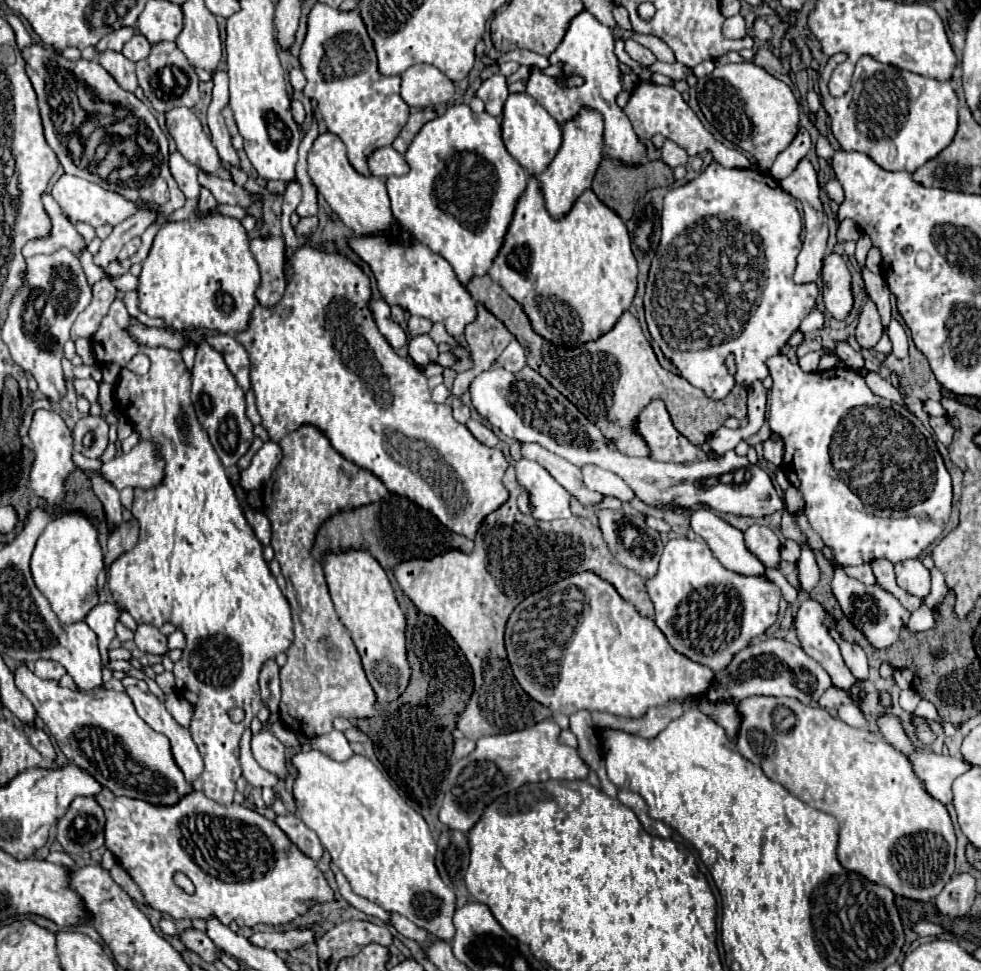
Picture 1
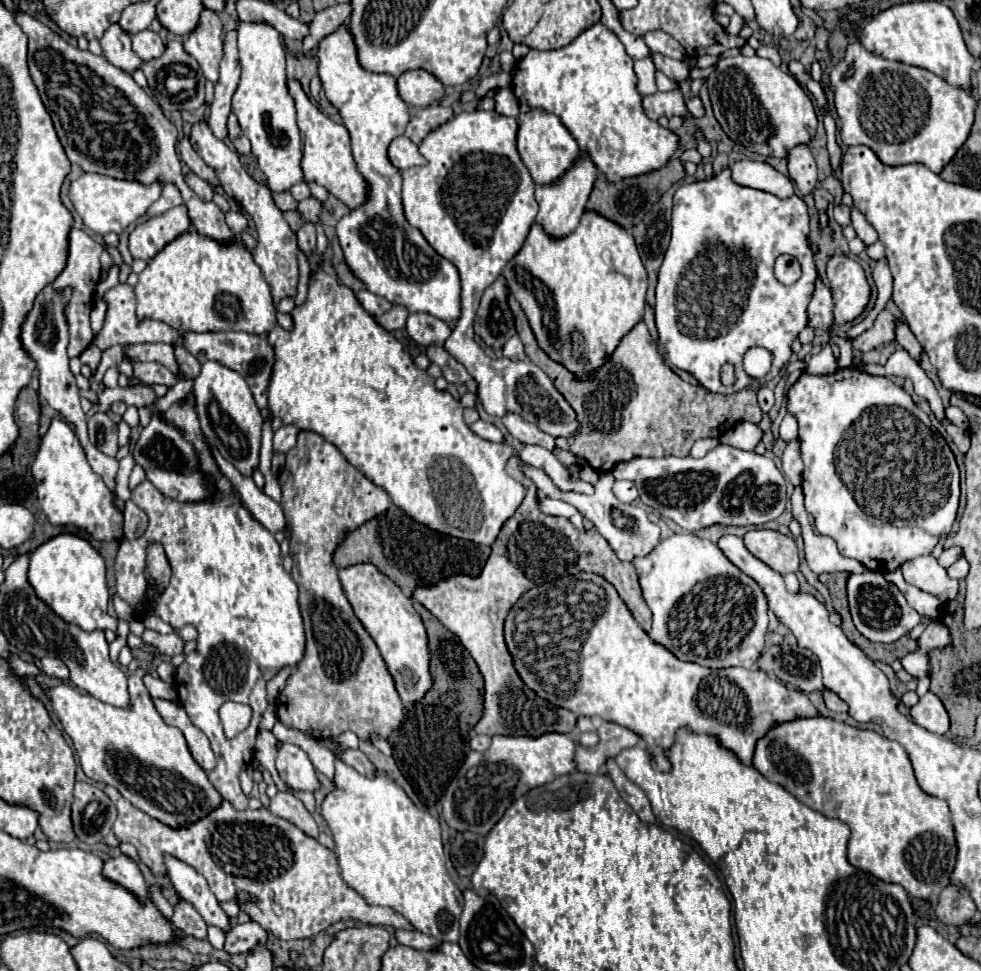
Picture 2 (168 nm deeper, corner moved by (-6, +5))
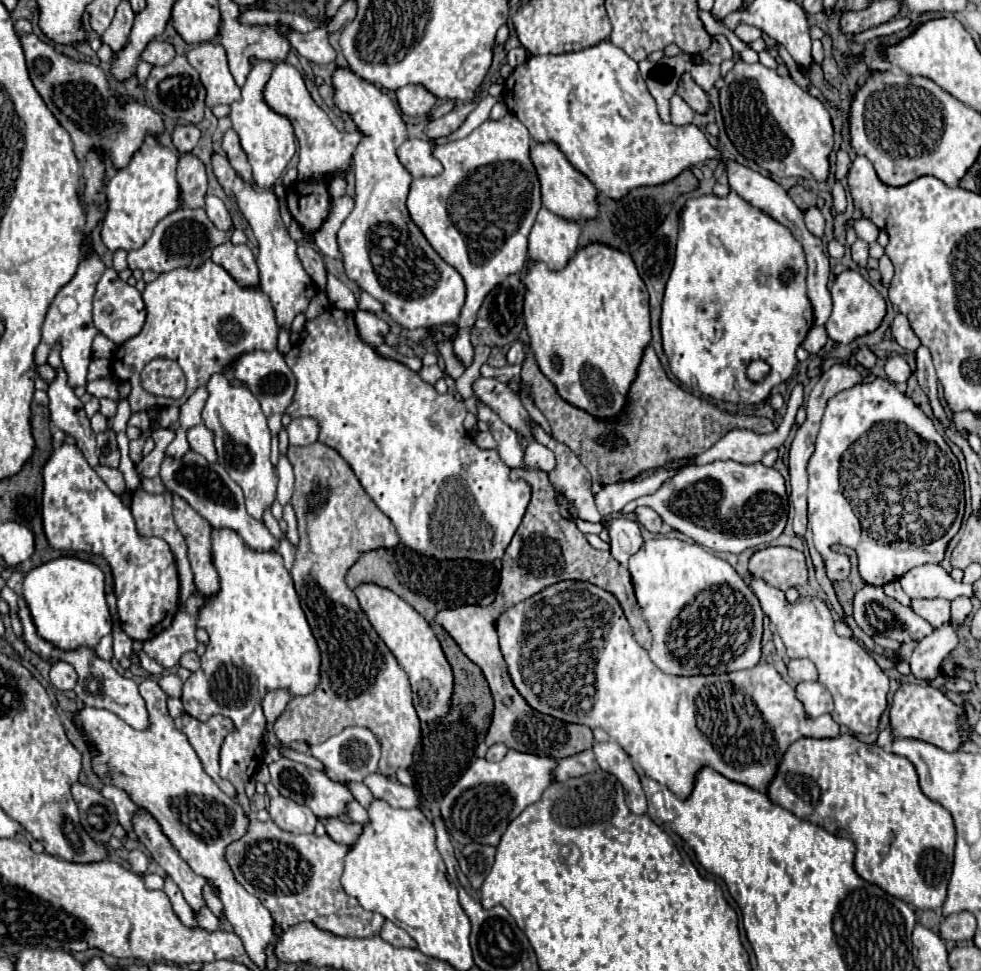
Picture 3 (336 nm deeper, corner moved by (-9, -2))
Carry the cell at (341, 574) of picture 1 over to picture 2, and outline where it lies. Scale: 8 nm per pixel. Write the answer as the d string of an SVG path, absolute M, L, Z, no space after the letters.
M372 563L344 567L338 571L338 577L356 617L378 645L384 663L388 665L388 671L394 677L394 685L402 703L410 705L420 701L432 685L428 671L430 655L426 629L422 625L420 615L414 611L410 597L406 597L400 587L388 575L380 573L380 569L376 569L376 565Z

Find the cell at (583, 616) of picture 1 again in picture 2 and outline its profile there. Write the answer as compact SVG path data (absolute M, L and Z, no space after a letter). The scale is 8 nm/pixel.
M596 573L566 575L556 585L548 585L546 589L530 589L510 609L504 631L518 675L538 697L556 707L570 709L576 715L600 717L632 729L646 741L650 753L654 755L654 767L660 771L670 769L670 763L662 751L674 743L674 731L678 727L688 727L694 733L714 733L726 749L734 751L742 763L750 765L756 741L766 735L770 727L796 717L818 715L802 691L782 685L760 669L752 671L728 667L722 671L712 671L696 663L680 661L674 653L652 641L650 635L640 629L638 621L632 617L616 589Z

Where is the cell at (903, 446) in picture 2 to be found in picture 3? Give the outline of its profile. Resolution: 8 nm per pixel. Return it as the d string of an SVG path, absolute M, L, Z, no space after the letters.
M883 378L861 382L839 392L827 402L815 452L807 464L807 474L809 526L813 532L813 544L825 562L831 582L845 580L849 576L849 560L847 556L833 552L833 544L853 548L859 558L861 578L867 584L883 586L885 582L899 580L915 566L939 564L945 556L947 544L957 534L963 520L963 478L955 454L935 430L931 418L925 416L911 398L901 394L893 382Z

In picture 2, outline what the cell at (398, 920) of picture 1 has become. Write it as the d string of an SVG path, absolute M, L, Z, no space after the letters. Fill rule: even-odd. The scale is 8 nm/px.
M104 785L102 791L118 809L114 833L118 841L138 849L142 863L154 877L168 877L164 857L172 855L190 863L208 881L220 903L234 901L244 913L272 931L278 939L306 939L324 931L340 919L356 919L366 925L382 925L392 929L414 929L414 925L390 907L370 905L340 877L336 853L304 835L290 821L272 815L268 809L236 811L228 801L222 801L212 813L194 823L172 829L142 809L136 809L114 787ZM236 893L248 893L248 901L236 901Z

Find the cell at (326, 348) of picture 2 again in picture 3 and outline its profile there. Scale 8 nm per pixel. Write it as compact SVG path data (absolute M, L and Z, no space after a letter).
M329 308L321 316L317 316L315 320L309 320L305 324L305 330L307 330L307 338L285 356L287 366L293 370L293 374L297 378L297 390L295 390L291 406L287 408L287 414L291 414L291 418L313 416L319 422L319 428L321 428L319 442L335 448L349 462L349 466L353 468L353 472L359 478L359 482L365 488L365 492L371 496L371 500L377 504L377 508L385 516L389 516L389 520L393 522L393 526L395 526L395 530L399 534L399 540L407 548L411 548L415 552L423 552L425 556L435 556L435 560L467 558L467 560L475 560L475 562L493 562L493 560L501 558L503 552L507 550L515 530L521 524L521 518L523 518L525 508L527 508L529 498L531 498L531 486L525 480L511 482L511 478L509 478L511 468L507 468L507 464L501 462L499 454L495 450L481 450L473 442L473 438L463 428L463 418L467 414L465 404L461 400L455 400L455 396L437 394L437 390L431 384L423 382L417 372L411 372L405 364L399 364L395 360L381 358L375 352L373 346L361 342L359 336L357 336L353 312L343 312L343 310L337 310L337 308Z

